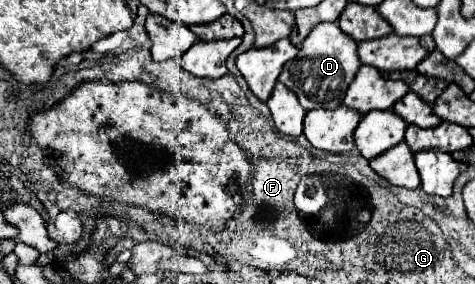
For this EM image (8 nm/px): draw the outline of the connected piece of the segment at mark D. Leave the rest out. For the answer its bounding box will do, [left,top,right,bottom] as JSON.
[278,22,362,110]

